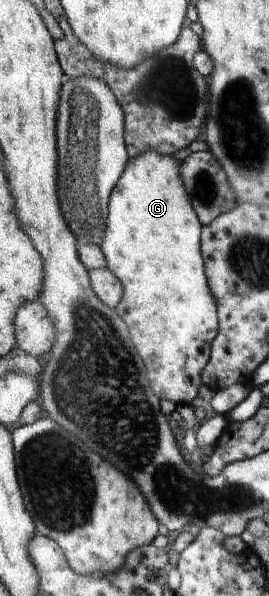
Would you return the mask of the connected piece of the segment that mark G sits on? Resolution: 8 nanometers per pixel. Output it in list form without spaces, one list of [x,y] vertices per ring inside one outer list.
[[[153,150],[128,159],[126,169],[110,195],[109,221],[100,246],[106,267],[122,280],[125,288],[121,302],[114,310],[127,319],[131,341],[144,361],[151,389],[159,399],[168,399],[176,405],[195,405],[200,402],[197,392],[202,384],[200,373],[208,362],[211,344],[218,332],[218,315],[200,250],[203,225],[187,197],[180,165],[181,161],[174,154],[163,155]]]

